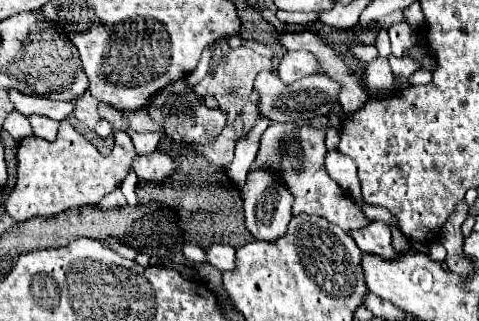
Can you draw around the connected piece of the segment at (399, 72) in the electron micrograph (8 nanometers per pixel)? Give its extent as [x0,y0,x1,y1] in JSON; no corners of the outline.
[388,55,420,79]

